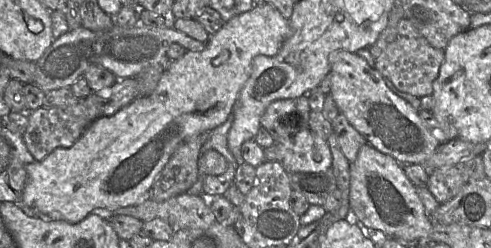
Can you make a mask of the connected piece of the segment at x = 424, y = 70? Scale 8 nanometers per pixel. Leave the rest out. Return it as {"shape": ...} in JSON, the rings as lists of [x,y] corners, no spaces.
{"shape":[[[406,18],[400,19],[395,39],[384,52],[375,59],[375,69],[389,80],[396,89],[419,99],[432,95],[433,82],[437,78],[444,61],[444,50],[432,47]]]}

